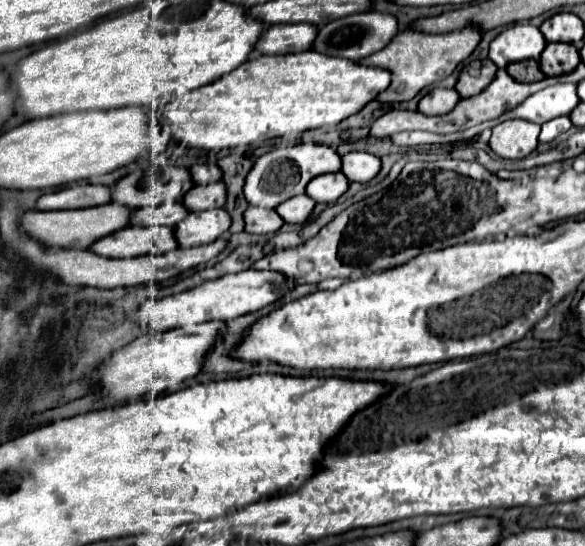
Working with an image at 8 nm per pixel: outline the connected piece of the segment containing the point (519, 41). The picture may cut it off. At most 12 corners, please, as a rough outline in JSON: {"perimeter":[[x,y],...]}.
{"perimeter":[[516,23],[492,43],[488,57],[506,67],[538,59],[546,47],[542,31]]}

